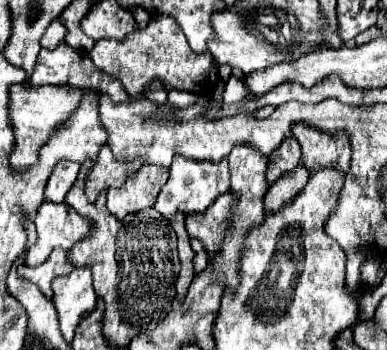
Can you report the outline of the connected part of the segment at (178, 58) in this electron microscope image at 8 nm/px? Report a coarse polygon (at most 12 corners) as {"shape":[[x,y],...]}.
{"shape":[[170,16],[98,40],[94,64],[140,100],[152,80],[206,96],[210,52],[190,50]]}

